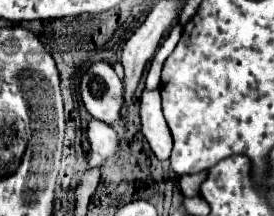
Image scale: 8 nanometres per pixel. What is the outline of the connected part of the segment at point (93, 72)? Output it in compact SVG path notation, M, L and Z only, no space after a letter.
M93 62L81 76L81 100L87 112L107 124L119 120L123 106L123 82L109 62Z

